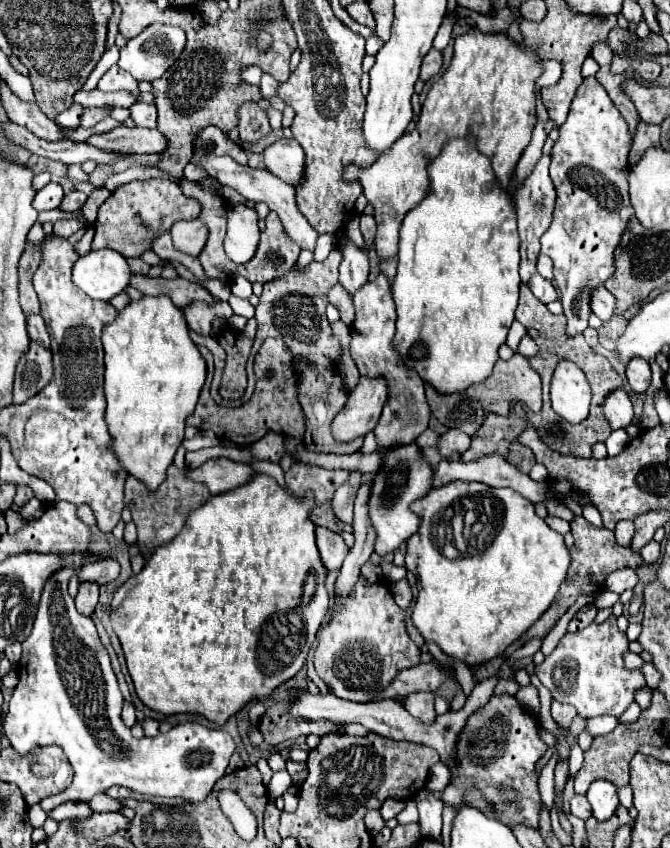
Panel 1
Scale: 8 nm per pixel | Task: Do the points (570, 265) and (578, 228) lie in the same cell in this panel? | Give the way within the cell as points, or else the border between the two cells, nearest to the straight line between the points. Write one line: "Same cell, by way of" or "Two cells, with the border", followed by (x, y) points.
Same cell, by way of (565, 262)

